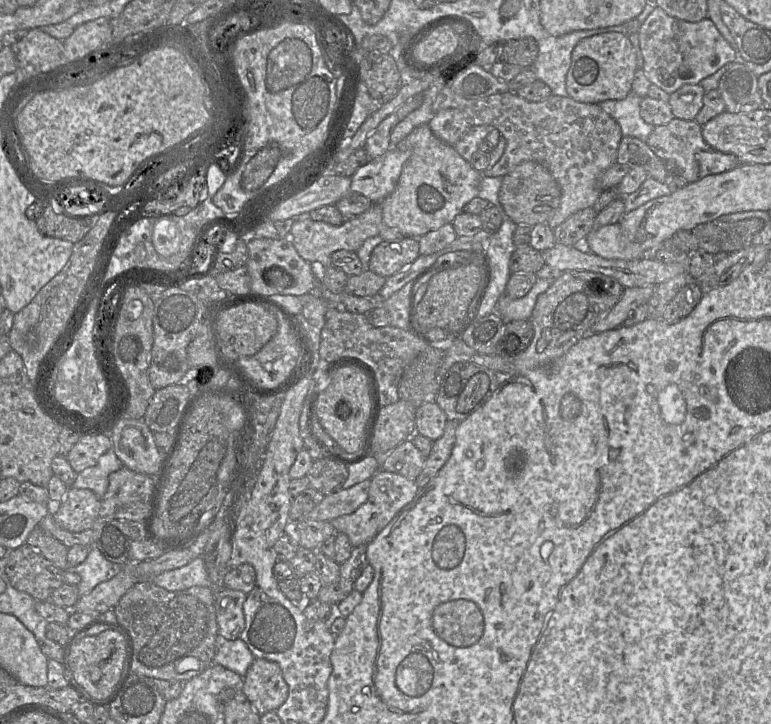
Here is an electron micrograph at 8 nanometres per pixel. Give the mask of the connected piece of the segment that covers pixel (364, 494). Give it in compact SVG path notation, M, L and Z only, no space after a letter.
M364 480L348 489L324 496L303 519L332 521L357 510L368 499L370 480Z

